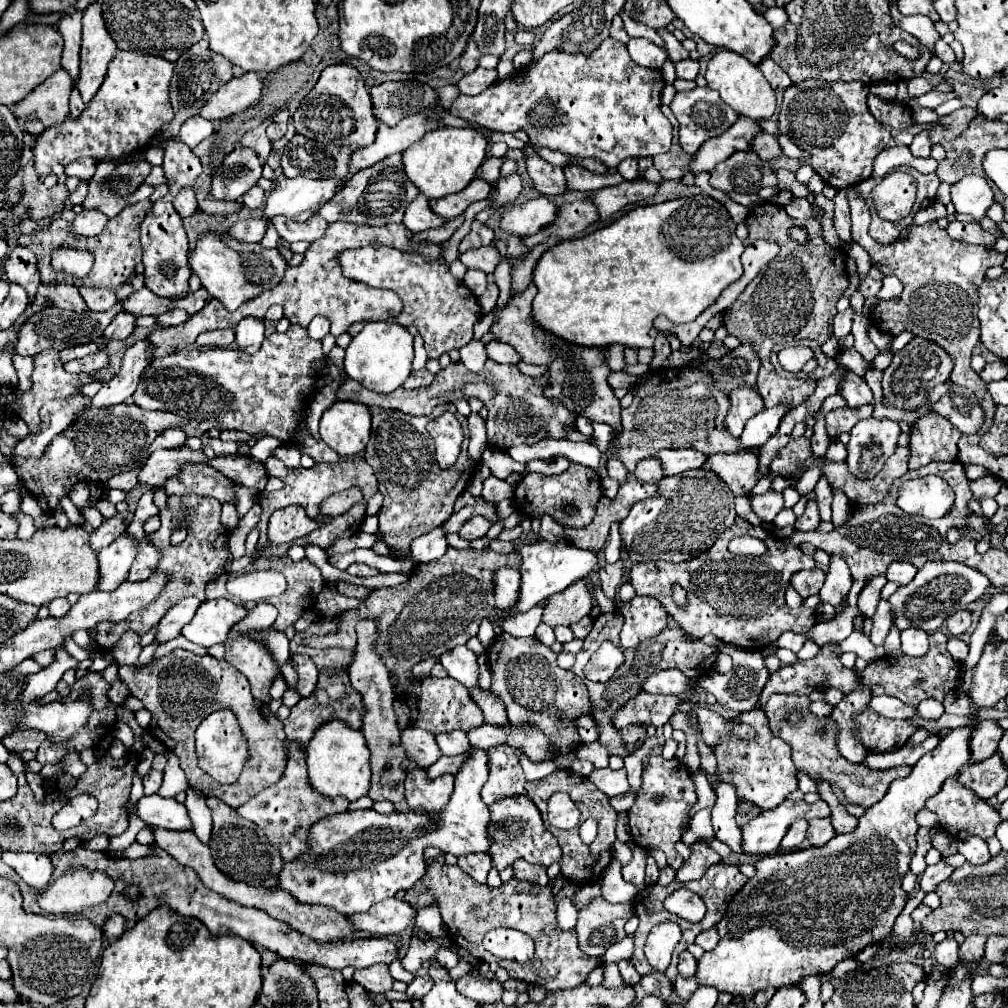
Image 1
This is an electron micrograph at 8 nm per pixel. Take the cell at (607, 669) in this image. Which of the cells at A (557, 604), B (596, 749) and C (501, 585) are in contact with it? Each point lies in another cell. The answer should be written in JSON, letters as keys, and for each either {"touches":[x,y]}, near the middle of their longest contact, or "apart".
{"A":"apart","B":"apart","C":"apart"}

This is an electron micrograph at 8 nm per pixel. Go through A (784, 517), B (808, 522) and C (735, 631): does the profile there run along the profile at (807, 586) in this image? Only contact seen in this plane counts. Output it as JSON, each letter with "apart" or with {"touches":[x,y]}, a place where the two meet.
{"A":"apart","B":"apart","C":{"touches":[800,570]}}

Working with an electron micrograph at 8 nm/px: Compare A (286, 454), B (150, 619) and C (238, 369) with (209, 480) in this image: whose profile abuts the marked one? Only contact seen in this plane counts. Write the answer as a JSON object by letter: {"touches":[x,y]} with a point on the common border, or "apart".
{"A":"apart","B":{"touches":[196,495]},"C":"apart"}

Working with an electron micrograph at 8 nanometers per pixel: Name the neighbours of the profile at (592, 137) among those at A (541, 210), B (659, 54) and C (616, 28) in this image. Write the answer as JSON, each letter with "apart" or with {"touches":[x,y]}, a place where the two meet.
{"A":"apart","B":{"touches":[636,62]},"C":{"touches":[617,40]}}

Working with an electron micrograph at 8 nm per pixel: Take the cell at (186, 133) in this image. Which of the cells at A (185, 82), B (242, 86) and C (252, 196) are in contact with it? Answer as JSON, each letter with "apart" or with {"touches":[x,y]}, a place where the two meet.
{"A":{"touches":[184,122]},"B":{"touches":[206,119]},"C":"apart"}

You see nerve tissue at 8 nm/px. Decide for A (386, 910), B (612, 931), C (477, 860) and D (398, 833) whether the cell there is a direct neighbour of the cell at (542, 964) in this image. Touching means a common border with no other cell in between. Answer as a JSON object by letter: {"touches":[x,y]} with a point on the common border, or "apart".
{"A":{"touches":[410,904]},"B":{"touches":[581,949]},"C":{"touches":[469,875]},"D":{"touches":[419,879]}}

